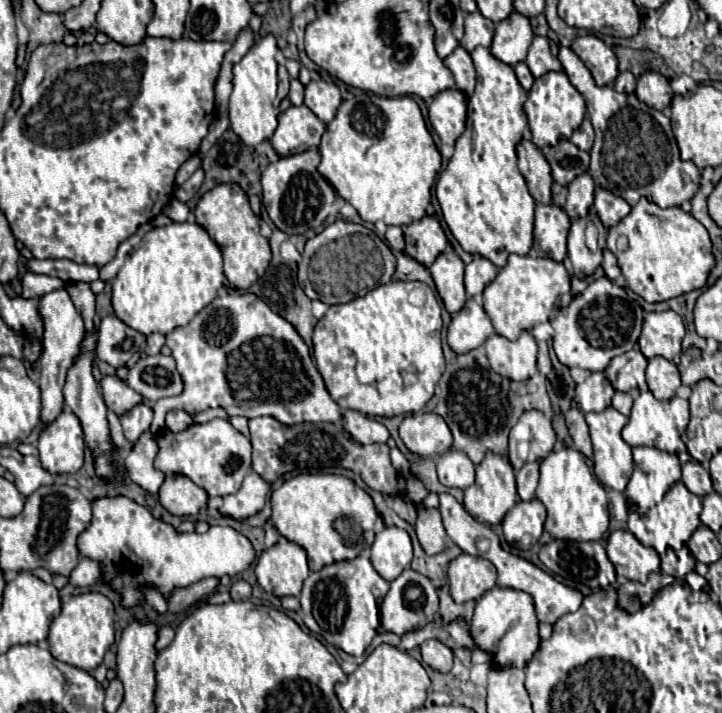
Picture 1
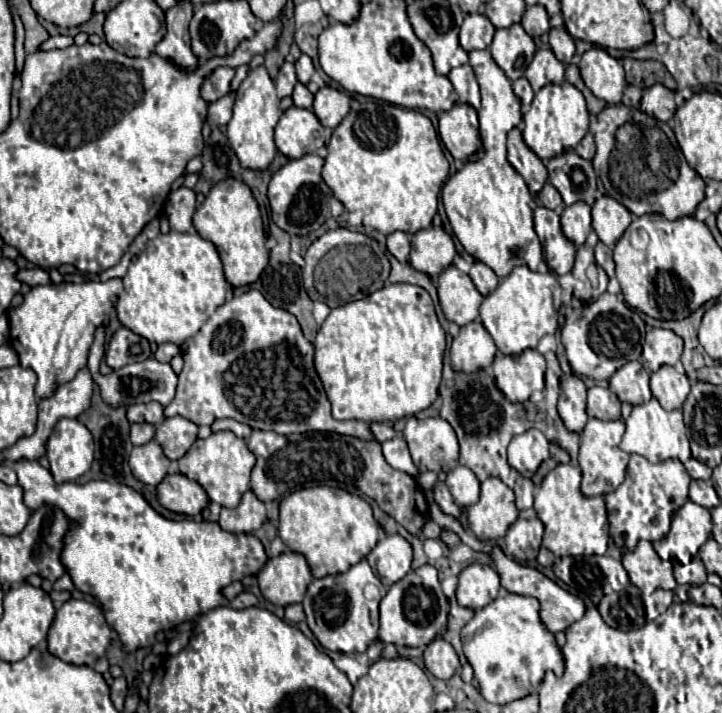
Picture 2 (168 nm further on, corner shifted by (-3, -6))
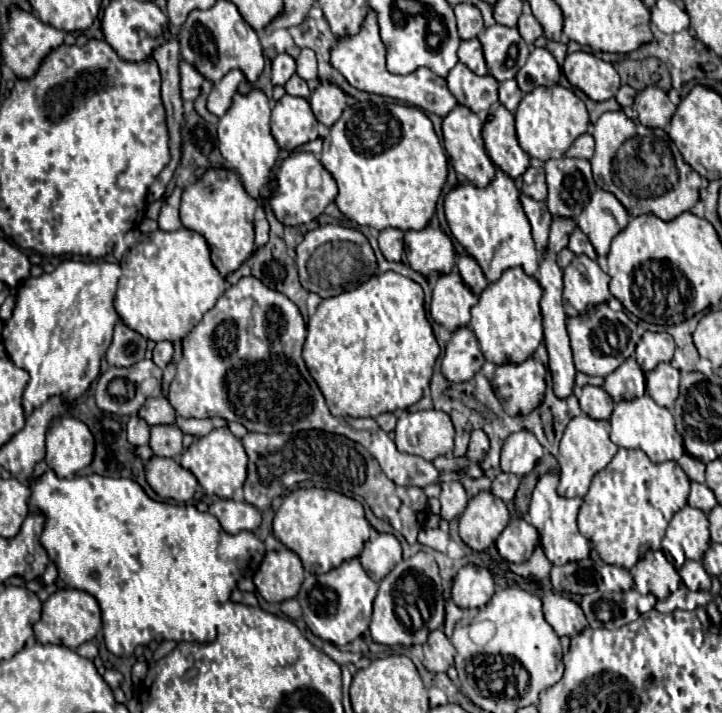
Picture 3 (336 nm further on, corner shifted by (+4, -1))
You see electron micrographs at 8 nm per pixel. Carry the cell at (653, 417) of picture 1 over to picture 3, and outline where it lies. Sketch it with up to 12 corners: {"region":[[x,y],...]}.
{"region":[[651,396],[617,402],[611,442],[651,462],[685,453],[667,408]]}

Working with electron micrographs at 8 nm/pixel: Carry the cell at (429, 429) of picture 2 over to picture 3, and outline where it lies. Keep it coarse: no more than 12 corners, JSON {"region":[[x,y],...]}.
{"region":[[407,412],[397,420],[399,452],[433,462],[453,452],[445,412]]}

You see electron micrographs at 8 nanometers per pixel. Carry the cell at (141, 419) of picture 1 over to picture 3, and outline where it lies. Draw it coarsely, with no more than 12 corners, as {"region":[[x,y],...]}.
{"region":[[133,414],[127,436],[133,446],[149,442],[149,424]]}

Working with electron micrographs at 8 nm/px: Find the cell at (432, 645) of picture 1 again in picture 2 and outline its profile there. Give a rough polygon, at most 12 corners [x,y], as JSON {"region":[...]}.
{"region":[[444,639],[426,647],[426,669],[450,679],[460,667],[454,647]]}

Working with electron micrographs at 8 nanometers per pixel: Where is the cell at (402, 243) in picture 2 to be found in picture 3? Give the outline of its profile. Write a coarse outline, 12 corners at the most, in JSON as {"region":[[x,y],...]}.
{"region":[[385,228],[379,248],[389,262],[401,262],[405,244],[403,232]]}

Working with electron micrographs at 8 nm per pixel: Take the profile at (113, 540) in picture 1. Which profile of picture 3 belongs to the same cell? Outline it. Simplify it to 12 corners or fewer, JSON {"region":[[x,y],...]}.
{"region":[[59,478],[29,504],[105,646],[211,642],[195,614],[265,544],[129,478]]}

